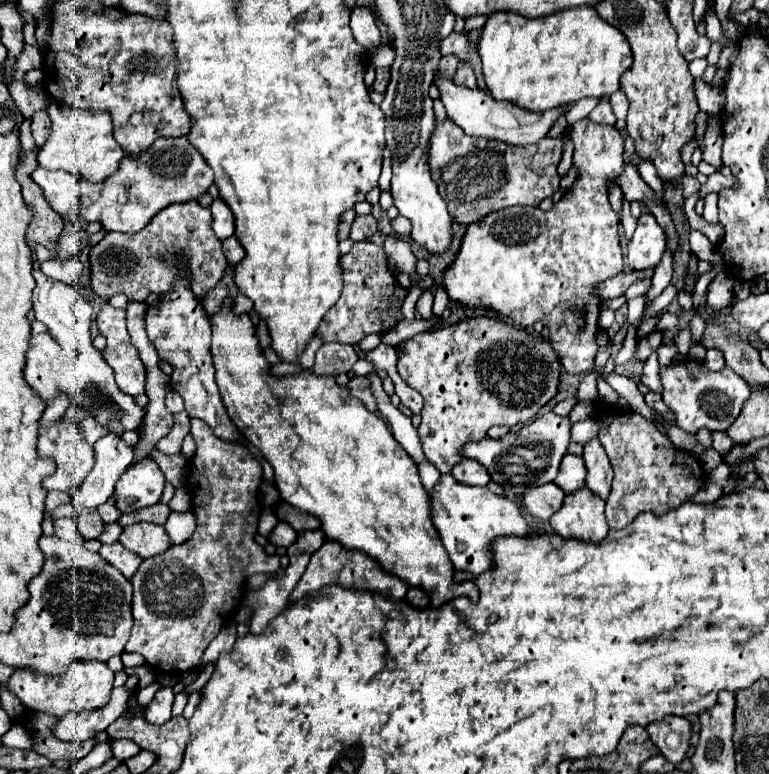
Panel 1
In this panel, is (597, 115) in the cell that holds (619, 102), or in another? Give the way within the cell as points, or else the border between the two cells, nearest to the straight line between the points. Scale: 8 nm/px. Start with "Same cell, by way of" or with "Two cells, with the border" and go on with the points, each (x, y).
Two cells, with the border (609, 99), (610, 104), (612, 105), (613, 113), (616, 115), (617, 119)

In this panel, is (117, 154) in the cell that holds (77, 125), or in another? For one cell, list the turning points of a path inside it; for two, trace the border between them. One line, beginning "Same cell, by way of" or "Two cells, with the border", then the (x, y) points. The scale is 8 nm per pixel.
Same cell, by way of (94, 149), (99, 153), (104, 162)

